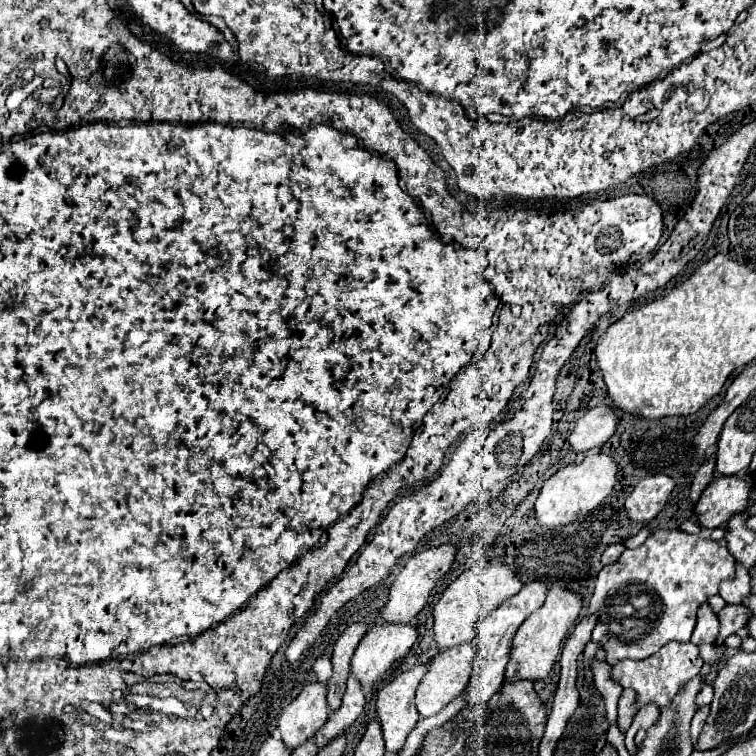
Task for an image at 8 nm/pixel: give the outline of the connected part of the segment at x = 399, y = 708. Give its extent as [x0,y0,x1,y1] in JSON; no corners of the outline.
[376,664,428,752]

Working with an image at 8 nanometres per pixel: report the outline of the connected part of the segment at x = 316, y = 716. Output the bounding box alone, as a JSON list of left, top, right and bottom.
[278,682,330,750]

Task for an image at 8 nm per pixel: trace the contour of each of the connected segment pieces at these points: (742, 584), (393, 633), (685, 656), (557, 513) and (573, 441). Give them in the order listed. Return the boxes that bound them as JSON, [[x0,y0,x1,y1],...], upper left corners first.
[[718,562,750,604],[350,622,418,686],[610,642,704,708],[536,454,616,528],[568,404,618,452]]

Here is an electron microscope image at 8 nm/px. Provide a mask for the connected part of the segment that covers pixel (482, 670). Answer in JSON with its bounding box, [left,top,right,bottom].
[468,582,546,706]

